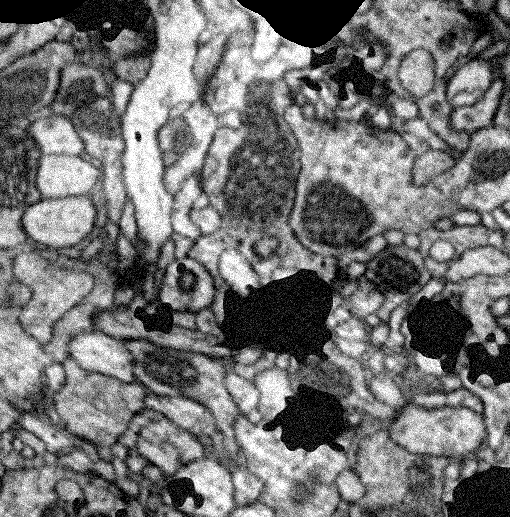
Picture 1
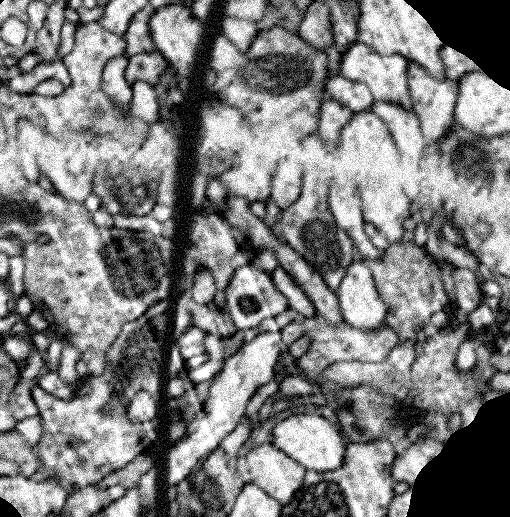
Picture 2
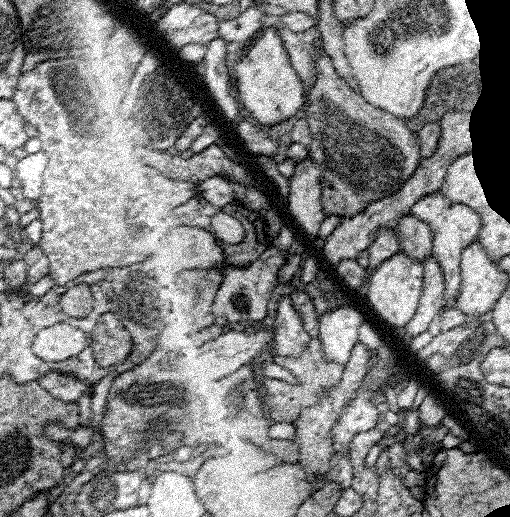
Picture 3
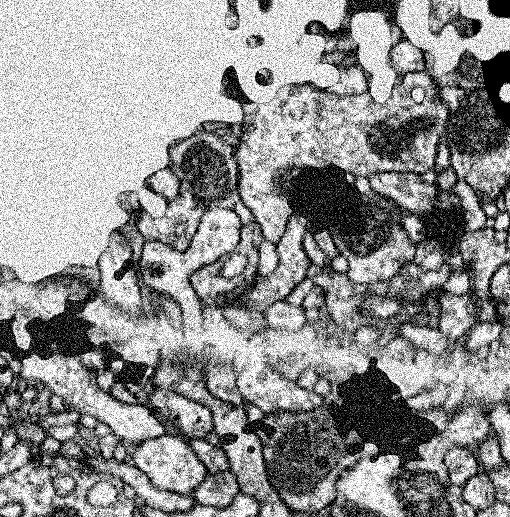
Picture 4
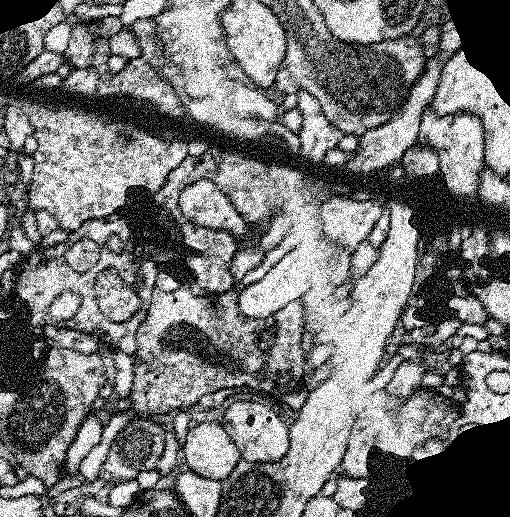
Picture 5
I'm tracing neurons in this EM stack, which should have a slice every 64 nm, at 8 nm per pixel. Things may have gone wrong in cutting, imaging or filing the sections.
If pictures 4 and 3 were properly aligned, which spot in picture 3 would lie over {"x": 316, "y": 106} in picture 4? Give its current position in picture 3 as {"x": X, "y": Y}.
{"x": 62, "y": 201}

